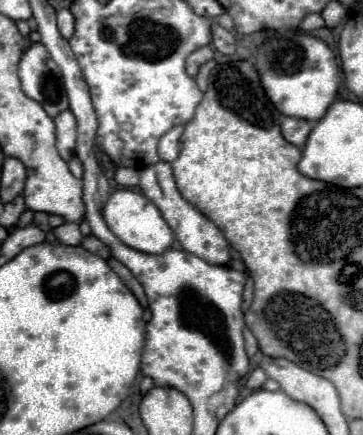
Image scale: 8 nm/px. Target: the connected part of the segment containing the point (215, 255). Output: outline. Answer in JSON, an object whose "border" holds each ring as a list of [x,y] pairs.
{"border":[[[158,162],[158,164],[146,166],[140,176],[140,190],[144,192],[146,198],[156,202],[158,210],[164,214],[164,220],[168,222],[168,226],[172,226],[172,230],[184,250],[188,250],[190,254],[200,254],[200,258],[204,258],[206,262],[220,264],[220,266],[226,266],[232,260],[230,246],[228,246],[228,240],[222,234],[222,230],[212,220],[208,220],[194,204],[190,204],[188,200],[184,200],[180,196],[178,188],[174,184],[172,166],[168,162]]]}

